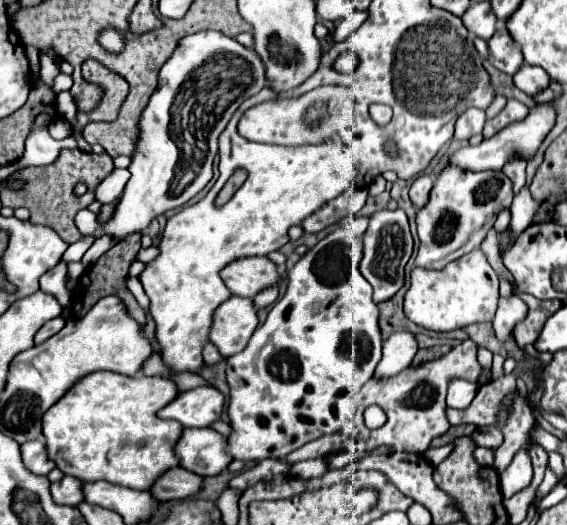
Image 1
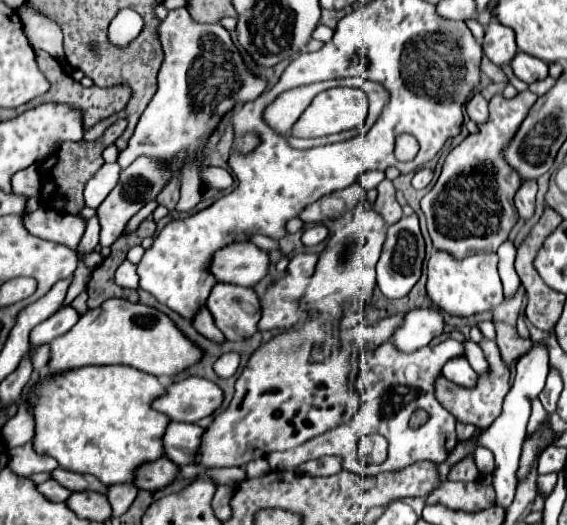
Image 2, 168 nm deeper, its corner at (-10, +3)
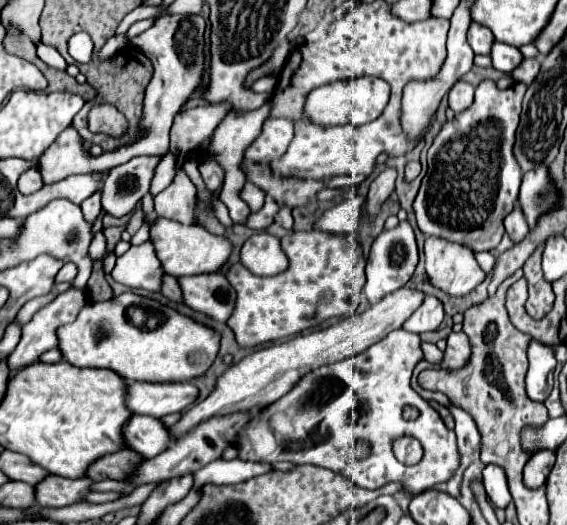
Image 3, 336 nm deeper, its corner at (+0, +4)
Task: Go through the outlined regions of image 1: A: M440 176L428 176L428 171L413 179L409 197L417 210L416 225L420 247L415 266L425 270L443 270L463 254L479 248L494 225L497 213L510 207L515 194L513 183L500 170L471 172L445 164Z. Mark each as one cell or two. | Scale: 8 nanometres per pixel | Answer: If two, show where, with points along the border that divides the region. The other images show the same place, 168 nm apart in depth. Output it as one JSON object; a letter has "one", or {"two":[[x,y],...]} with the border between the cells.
{"A":{"two":[[435,177],[426,203],[417,210]]}}

